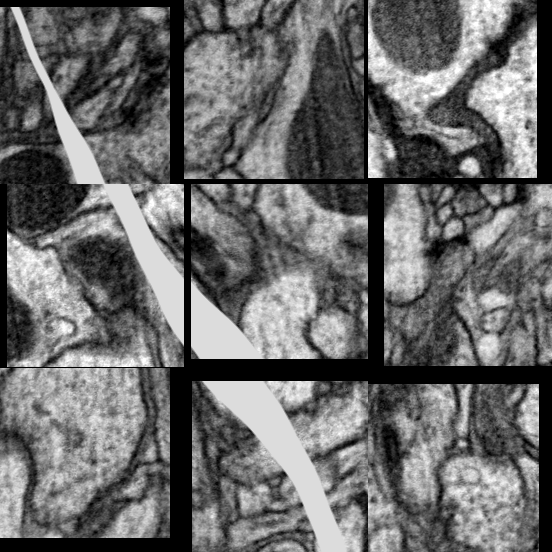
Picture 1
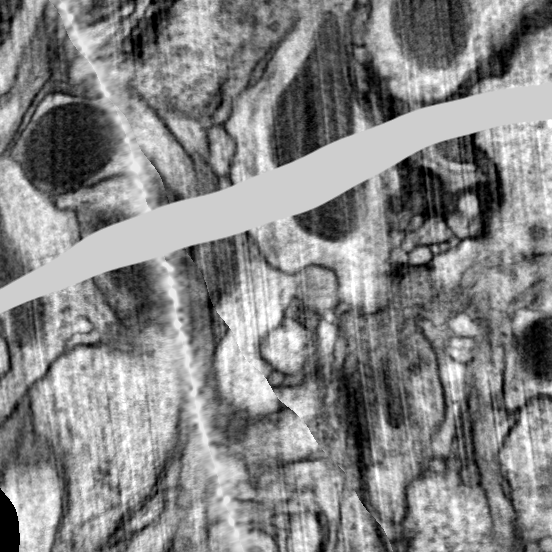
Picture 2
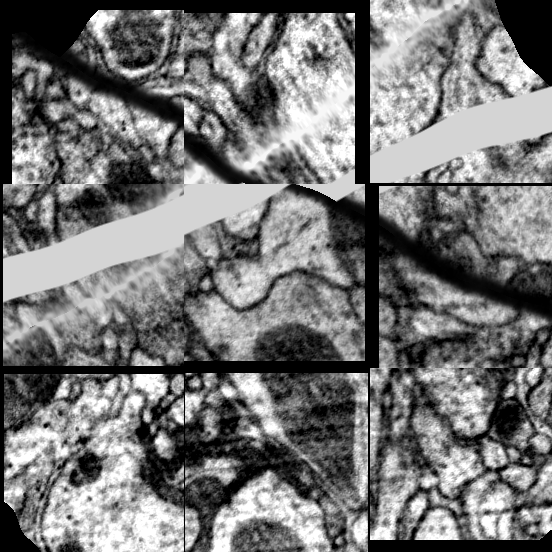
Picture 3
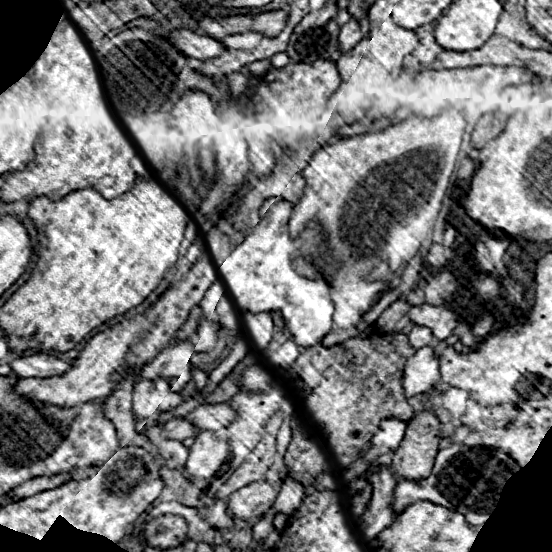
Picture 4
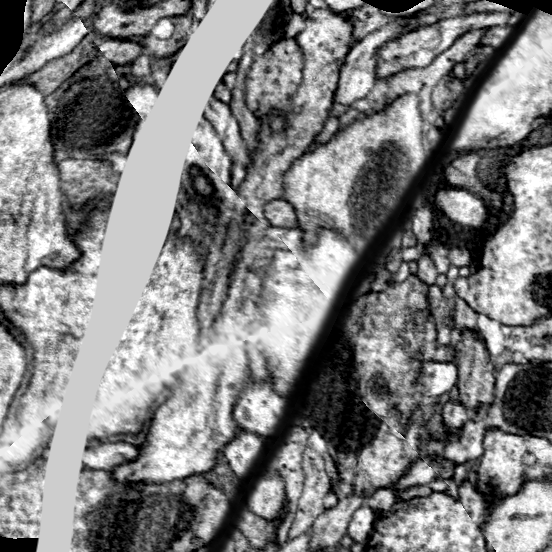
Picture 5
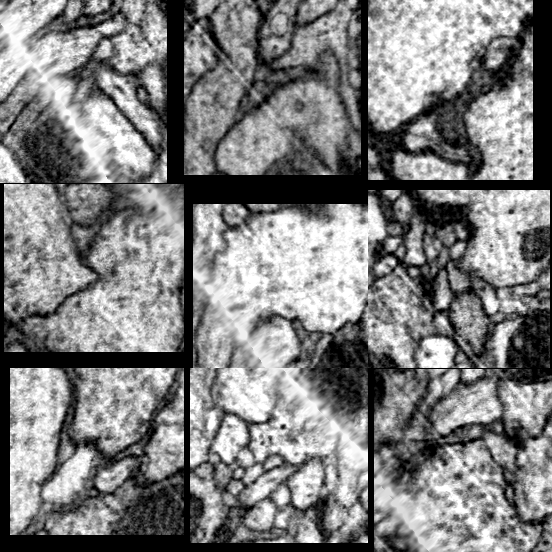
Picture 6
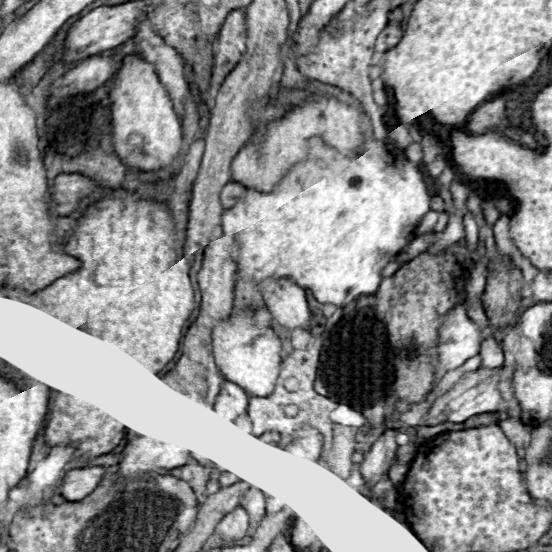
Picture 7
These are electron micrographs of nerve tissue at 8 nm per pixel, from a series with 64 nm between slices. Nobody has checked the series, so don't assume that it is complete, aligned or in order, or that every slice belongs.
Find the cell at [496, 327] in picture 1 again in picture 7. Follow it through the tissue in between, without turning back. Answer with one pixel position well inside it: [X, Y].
[459, 340]

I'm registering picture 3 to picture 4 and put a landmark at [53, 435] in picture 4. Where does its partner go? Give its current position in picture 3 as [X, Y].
[196, 20]

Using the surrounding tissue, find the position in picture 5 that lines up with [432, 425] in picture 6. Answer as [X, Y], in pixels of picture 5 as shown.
[423, 473]

